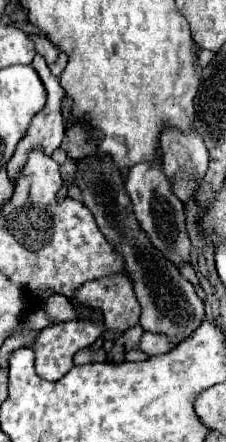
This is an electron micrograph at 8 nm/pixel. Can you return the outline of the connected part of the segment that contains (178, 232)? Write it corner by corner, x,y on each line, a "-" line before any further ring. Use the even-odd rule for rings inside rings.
157,160
151,164
149,162
135,164
127,174
125,190
133,202
135,218
139,226
143,228
143,232
149,236
151,244
177,268
183,264
189,264
191,262
191,240
189,240
187,226
185,226
183,204
173,196
171,184
161,170
161,162

